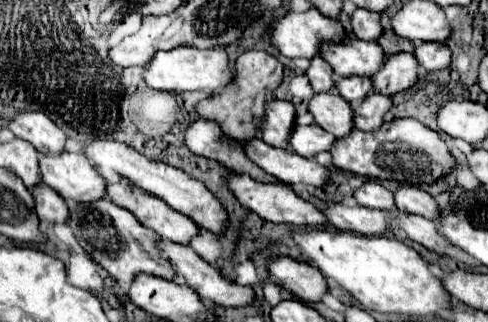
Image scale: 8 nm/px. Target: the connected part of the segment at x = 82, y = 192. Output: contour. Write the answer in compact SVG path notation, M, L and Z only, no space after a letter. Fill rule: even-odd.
M59 153L57 157L43 155L39 171L45 185L53 187L61 197L77 203L93 203L105 197L105 181L91 167L85 155Z

